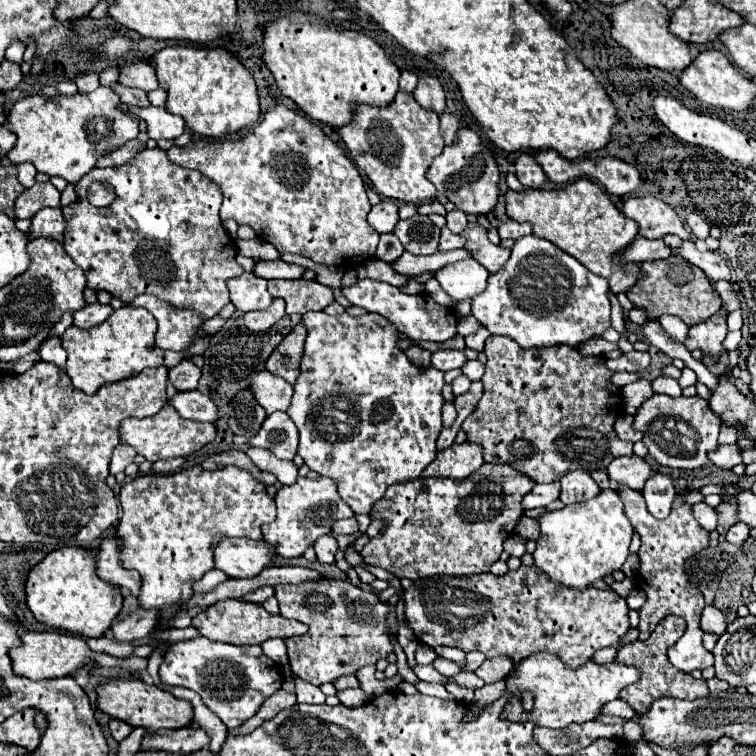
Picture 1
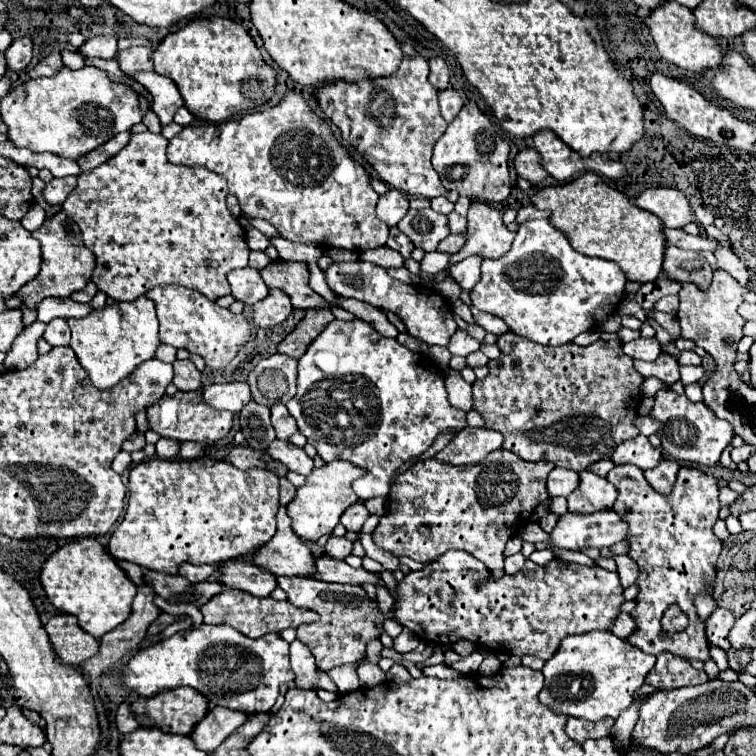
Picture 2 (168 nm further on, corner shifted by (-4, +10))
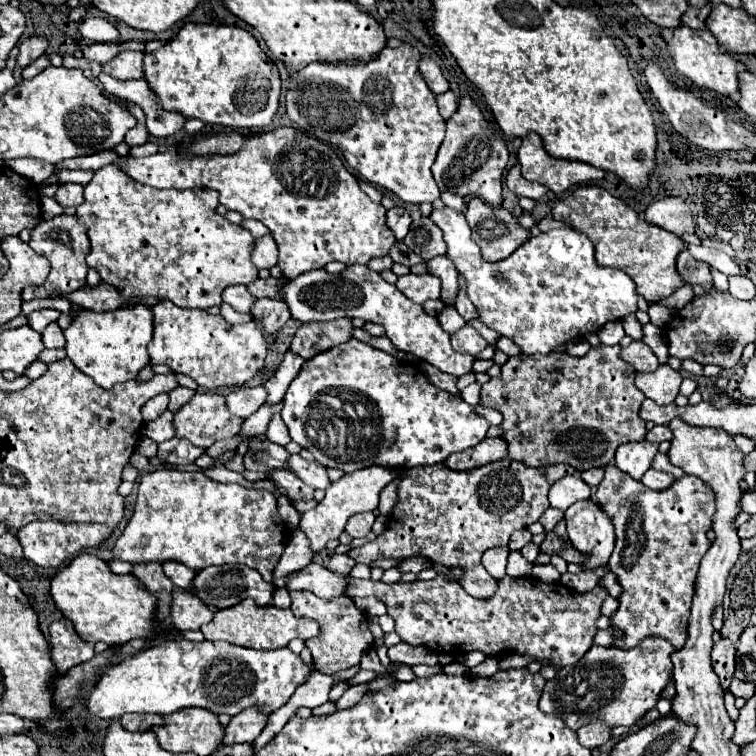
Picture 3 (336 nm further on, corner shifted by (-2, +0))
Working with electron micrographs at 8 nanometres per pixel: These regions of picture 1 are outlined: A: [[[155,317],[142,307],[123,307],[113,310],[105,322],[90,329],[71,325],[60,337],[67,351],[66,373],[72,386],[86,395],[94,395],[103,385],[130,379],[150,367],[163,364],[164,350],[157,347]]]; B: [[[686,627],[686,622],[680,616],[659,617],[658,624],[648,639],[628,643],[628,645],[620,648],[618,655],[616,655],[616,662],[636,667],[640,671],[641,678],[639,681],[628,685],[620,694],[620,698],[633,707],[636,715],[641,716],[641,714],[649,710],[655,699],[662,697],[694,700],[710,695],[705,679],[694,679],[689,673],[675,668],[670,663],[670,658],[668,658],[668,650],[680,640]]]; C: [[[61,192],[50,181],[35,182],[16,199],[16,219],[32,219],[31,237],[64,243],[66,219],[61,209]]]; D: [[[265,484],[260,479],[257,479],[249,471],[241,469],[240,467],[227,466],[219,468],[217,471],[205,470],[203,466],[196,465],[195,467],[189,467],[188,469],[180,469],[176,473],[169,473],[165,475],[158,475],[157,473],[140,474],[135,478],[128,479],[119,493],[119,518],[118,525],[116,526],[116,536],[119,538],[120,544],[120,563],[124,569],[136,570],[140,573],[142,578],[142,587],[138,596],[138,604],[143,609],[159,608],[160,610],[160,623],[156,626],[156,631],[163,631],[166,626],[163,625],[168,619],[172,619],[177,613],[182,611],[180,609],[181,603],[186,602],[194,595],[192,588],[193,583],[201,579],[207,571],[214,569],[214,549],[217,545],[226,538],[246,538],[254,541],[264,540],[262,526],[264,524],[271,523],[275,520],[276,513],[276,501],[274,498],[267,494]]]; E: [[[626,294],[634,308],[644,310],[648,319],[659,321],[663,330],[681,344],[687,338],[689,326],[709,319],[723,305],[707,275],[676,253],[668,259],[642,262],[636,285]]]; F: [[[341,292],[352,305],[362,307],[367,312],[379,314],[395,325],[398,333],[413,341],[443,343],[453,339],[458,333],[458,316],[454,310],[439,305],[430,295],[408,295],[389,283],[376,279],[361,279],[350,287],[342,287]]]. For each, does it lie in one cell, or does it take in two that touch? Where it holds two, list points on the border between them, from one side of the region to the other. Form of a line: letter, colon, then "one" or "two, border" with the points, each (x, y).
A: one
B: one
C: two, border (60, 208), (45, 206), (32, 218)
D: one
E: two, border (655, 319), (666, 312), (675, 314), (688, 326)
F: one

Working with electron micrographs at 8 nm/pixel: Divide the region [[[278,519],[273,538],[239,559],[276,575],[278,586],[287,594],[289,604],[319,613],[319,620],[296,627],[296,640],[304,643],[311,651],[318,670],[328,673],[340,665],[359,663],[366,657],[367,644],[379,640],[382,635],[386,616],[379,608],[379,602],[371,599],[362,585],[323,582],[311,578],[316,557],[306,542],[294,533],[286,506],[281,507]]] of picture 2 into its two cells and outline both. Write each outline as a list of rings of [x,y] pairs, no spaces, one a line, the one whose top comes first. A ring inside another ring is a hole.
[[[286,506],[281,507],[278,519],[273,538],[239,559],[252,563],[260,569],[266,569],[272,575],[310,577],[315,570],[316,557],[306,542],[294,533],[292,521],[286,513]]]
[[[277,576],[277,583],[283,589],[283,592],[287,594],[286,600],[289,600],[289,604],[301,609],[316,611],[320,615],[319,620],[314,623],[296,627],[296,640],[304,643],[311,651],[318,670],[328,673],[331,669],[340,667],[340,665],[359,663],[359,661],[366,657],[367,644],[370,644],[372,640],[380,639],[379,637],[381,637],[384,627],[383,621],[385,621],[386,616],[379,608],[379,602],[376,599],[371,599],[365,593],[362,585],[323,582],[313,579],[311,576]]]

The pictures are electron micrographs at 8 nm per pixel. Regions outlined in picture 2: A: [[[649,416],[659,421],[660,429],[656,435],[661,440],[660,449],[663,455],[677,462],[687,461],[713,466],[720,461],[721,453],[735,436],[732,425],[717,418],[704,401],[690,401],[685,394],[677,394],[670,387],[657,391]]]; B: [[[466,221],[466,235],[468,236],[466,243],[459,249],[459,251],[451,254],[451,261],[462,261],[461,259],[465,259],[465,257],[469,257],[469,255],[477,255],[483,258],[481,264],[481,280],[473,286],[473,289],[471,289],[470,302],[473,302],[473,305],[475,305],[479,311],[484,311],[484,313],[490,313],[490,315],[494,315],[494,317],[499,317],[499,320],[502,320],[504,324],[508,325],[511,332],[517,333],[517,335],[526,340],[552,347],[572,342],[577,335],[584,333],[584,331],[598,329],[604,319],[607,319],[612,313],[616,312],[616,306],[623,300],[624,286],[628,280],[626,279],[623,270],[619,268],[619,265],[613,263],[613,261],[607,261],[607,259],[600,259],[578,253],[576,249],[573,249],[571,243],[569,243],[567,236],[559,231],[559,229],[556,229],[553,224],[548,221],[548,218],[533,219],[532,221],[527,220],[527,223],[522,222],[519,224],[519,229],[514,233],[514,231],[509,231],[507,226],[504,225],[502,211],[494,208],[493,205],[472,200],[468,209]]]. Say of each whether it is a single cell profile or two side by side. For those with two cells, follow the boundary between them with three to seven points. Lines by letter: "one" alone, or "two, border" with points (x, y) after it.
A: one
B: two, border (516, 233), (508, 251), (498, 258), (483, 258)

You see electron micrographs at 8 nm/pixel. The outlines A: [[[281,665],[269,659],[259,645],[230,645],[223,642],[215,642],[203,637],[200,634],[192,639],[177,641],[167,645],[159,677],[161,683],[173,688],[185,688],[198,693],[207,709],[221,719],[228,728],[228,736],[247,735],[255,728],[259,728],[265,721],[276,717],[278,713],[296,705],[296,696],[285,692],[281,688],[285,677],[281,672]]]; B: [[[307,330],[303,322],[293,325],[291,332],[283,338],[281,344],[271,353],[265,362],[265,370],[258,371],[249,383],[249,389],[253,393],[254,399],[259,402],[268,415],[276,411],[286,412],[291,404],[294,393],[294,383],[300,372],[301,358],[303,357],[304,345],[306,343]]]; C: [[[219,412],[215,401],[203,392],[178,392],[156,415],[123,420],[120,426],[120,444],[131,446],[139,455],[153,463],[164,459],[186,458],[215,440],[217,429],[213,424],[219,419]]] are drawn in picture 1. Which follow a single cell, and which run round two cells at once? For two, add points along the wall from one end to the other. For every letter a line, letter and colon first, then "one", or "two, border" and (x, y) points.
A: two, border (281, 689), (279, 688), (272, 694), (246, 721), (234, 729), (228, 730)
B: two, border (265, 368), (279, 376), (293, 384)
C: two, border (168, 404), (184, 418), (213, 423)

